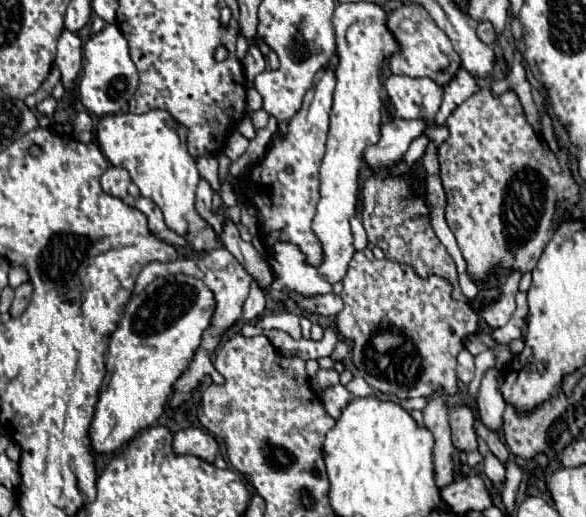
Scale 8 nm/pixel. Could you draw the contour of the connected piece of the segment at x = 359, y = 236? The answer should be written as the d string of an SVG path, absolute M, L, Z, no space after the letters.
M354 216L350 220L351 230L354 238L354 248L356 251L361 251L368 245L367 234L358 216Z

